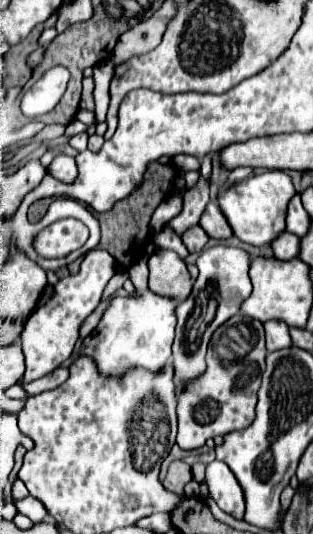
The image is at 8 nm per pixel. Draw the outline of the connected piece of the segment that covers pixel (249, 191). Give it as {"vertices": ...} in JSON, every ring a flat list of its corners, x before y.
{"vertices":[[266,171,260,175,252,175,242,183,224,187,218,193,218,205,224,217,228,219,232,233,240,241,262,247,262,245,270,245,272,239,276,239,276,235,286,229,284,211,286,211,288,199,292,199,294,193,296,193,294,185,284,171]]}

